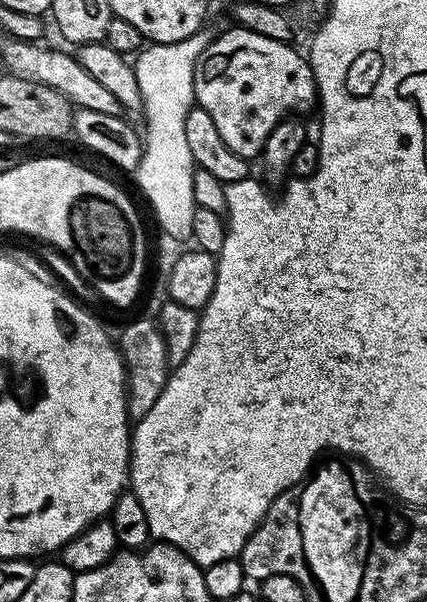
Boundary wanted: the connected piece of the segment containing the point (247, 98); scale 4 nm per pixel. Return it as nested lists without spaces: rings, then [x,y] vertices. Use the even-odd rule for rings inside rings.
[[[232,28],[226,33],[218,32],[198,59],[194,69],[194,99],[196,108],[211,115],[219,135],[223,135],[223,143],[227,143],[235,155],[253,159],[260,154],[267,143],[267,135],[271,135],[279,122],[290,115],[305,115],[301,113],[318,104],[317,84],[313,78],[313,68],[302,54],[300,57],[292,49],[292,44],[267,39],[267,35],[255,35],[255,31]]]

